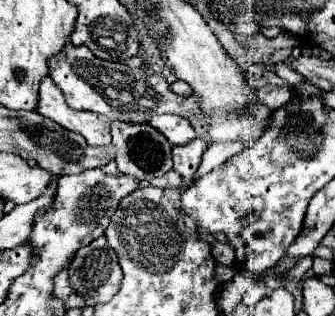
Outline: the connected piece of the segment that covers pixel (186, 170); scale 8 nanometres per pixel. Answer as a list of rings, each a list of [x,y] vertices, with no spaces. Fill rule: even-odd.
[[[193,139],[191,143],[183,145],[183,147],[173,147],[173,169],[185,177],[185,181],[189,181],[197,167],[201,165],[201,157],[207,149],[207,143],[201,139]]]

